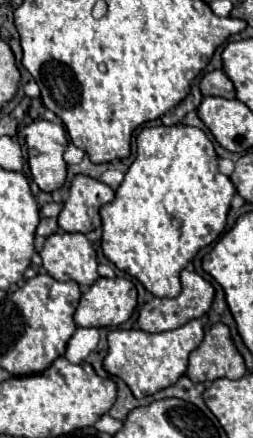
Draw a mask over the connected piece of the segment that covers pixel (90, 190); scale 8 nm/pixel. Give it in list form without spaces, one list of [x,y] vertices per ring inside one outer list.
[[[78,174],[72,180],[70,196],[58,216],[58,226],[64,232],[92,232],[102,226],[100,208],[114,200],[116,192],[90,176]]]

